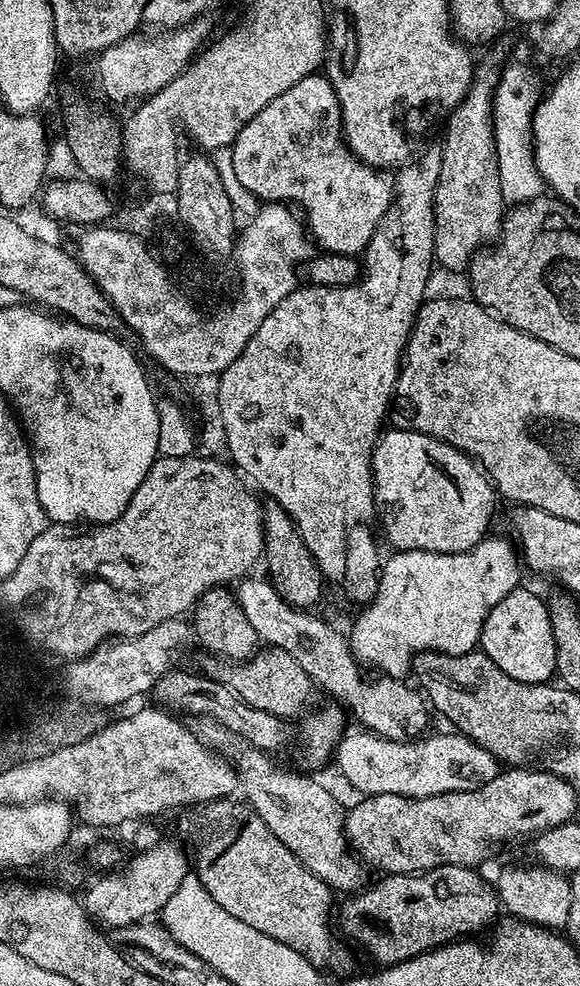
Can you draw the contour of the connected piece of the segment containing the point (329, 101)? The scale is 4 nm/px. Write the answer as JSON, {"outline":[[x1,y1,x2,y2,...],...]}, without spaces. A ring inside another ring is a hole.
{"outline":[[327,75,307,76,302,78,302,82,290,86,286,94,278,94,278,98,262,106,262,110,258,110,258,114,242,126,230,147,237,185,245,193,248,191,250,195,257,196,260,202,283,202,297,209,304,208,302,216,307,231,315,247,325,253,359,257,367,249,374,230,392,205,393,177,387,171,363,164,345,144,340,103]]}

